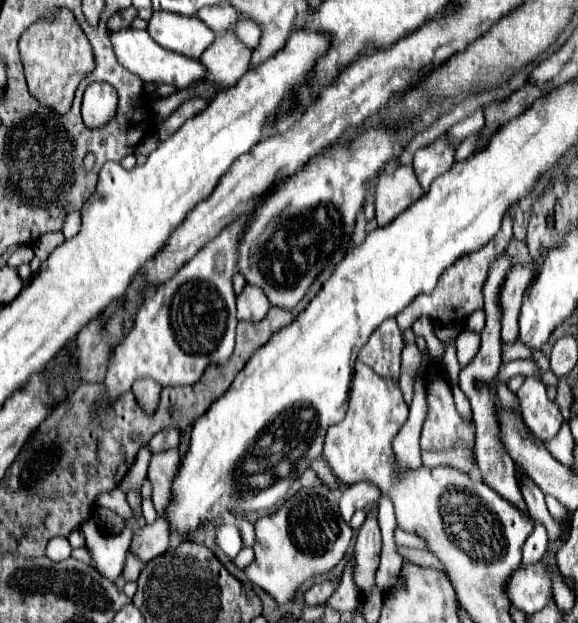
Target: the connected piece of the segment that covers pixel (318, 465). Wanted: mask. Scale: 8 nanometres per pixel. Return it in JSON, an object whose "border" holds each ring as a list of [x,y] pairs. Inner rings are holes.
{"border":[[[323,457],[321,459],[317,459],[317,461],[313,461],[313,465],[311,465],[315,471],[317,471],[317,475],[325,481],[325,485],[329,485],[329,487],[337,487],[337,485],[341,485],[339,481],[335,481],[335,477],[331,475],[331,471],[329,471],[329,467],[327,467],[327,463],[323,463]]]}

